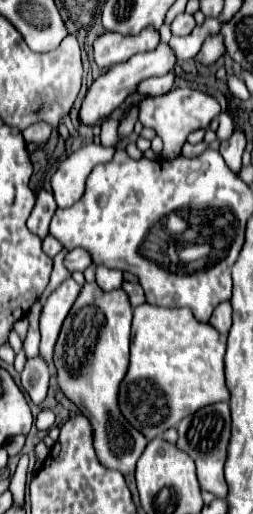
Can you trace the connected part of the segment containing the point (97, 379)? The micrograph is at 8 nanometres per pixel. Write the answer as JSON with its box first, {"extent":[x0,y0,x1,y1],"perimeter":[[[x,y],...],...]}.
{"extent":[53,283,147,475],"perimeter":[[[85,283],[61,327],[53,353],[57,385],[89,419],[97,459],[103,467],[123,471],[123,475],[135,473],[135,463],[147,447],[147,439],[133,429],[119,409],[119,385],[129,369],[131,319],[133,307],[123,289],[103,291],[97,283]]]}

